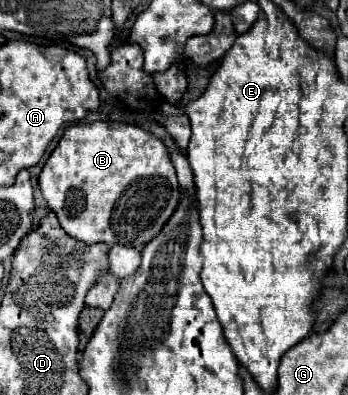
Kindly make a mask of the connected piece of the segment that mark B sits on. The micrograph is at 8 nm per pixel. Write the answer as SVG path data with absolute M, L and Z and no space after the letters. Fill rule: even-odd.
M117 123L71 125L49 155L39 187L61 227L83 243L145 247L175 213L181 189L167 147L153 133Z

